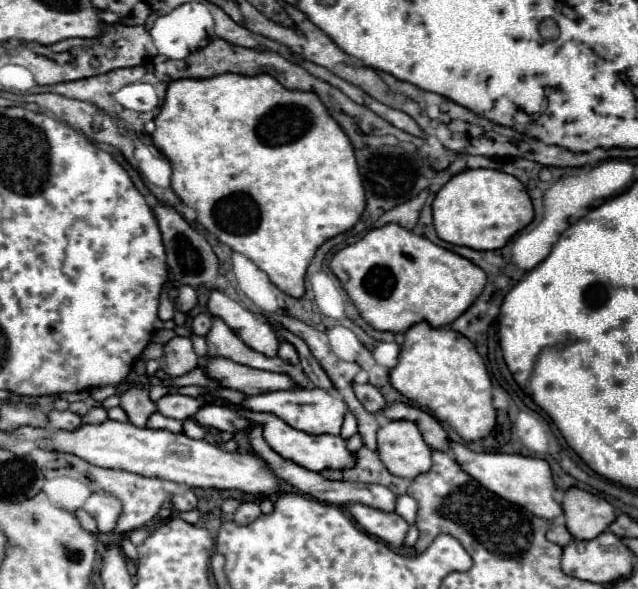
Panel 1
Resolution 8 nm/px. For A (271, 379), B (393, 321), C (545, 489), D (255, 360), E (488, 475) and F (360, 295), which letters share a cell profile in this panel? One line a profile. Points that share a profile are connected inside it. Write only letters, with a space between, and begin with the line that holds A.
A
B F
C E
D

